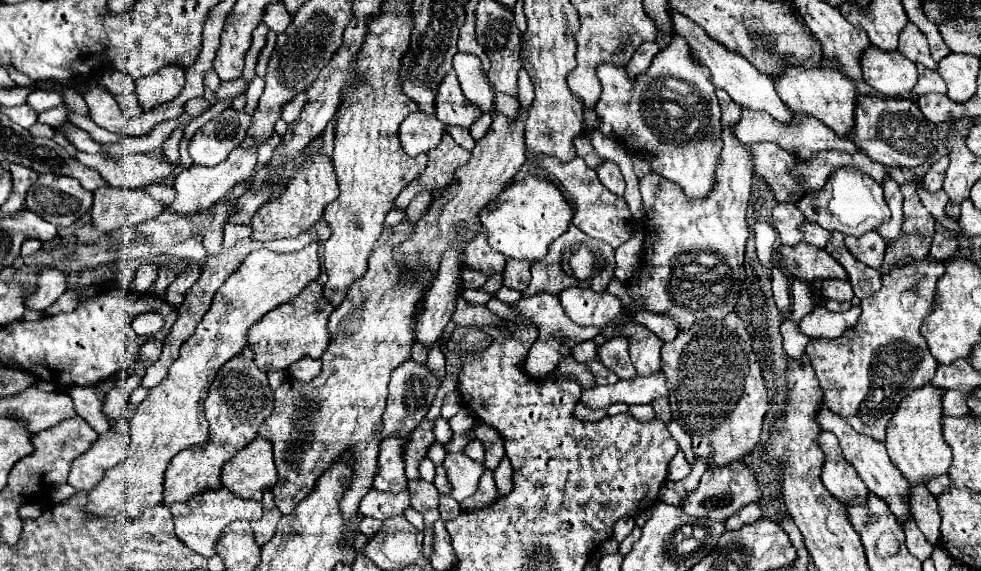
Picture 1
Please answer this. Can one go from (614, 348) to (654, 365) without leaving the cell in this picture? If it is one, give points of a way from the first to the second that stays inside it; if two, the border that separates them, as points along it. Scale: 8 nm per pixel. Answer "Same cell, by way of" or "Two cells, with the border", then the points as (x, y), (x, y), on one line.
Two cells, with the border (617, 335), (624, 335), (629, 337), (631, 361), (634, 365), (634, 368), (636, 369), (637, 375)

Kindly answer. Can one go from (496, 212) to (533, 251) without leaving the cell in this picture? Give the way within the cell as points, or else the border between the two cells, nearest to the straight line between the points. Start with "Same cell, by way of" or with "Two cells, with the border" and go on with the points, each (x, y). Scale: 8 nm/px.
Same cell, by way of (514, 235)

